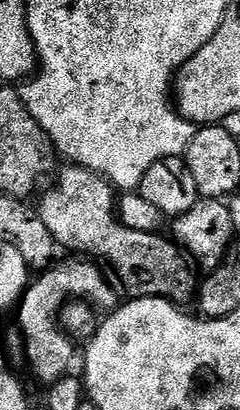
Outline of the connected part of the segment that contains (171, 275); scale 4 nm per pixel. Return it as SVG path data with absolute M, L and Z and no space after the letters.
M67 165L64 168L55 187L47 192L44 190L43 200L37 203L41 221L45 221L60 248L80 251L83 254L80 256L90 257L100 264L108 263L115 274L114 282L121 291L123 286L124 296L168 299L176 305L187 305L190 299L192 302L197 291L197 279L195 283L194 277L183 268L184 256L180 248L170 238L163 239L162 234L137 233L137 229L129 229L121 223L117 214L116 188L106 179L84 167Z

